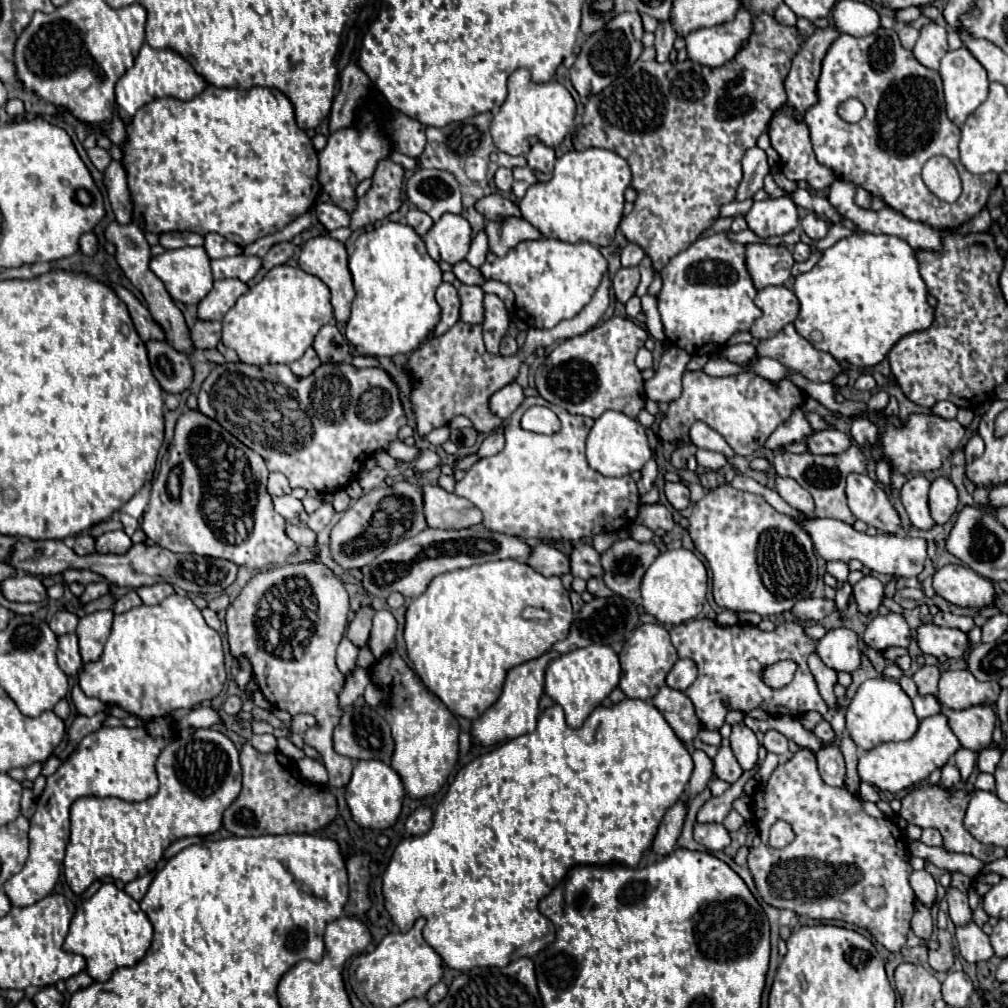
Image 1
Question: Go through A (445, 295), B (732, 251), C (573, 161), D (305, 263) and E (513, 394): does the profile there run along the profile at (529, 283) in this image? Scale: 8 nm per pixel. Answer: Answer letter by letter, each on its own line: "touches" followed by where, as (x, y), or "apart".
A: apart
B: apart
C: touches (573, 242)
D: apart
E: apart

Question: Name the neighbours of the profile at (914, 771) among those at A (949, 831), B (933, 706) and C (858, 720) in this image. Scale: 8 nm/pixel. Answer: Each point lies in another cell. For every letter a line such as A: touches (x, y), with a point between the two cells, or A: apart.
A: touches (909, 789)
B: touches (930, 715)
C: touches (893, 740)

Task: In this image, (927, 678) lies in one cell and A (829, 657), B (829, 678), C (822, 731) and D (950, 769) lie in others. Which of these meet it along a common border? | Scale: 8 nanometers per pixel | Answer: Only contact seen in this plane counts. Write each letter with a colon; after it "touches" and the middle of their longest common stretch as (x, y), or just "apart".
A: apart
B: apart
C: apart
D: apart

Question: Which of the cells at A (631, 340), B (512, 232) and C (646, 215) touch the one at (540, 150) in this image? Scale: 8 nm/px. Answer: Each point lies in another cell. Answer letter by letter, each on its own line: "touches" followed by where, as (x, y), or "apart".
A: apart
B: apart
C: apart

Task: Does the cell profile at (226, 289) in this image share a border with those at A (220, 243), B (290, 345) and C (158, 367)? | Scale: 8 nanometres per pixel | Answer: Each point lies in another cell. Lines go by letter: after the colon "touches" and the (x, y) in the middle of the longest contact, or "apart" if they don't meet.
A: apart
B: touches (234, 304)
C: apart

